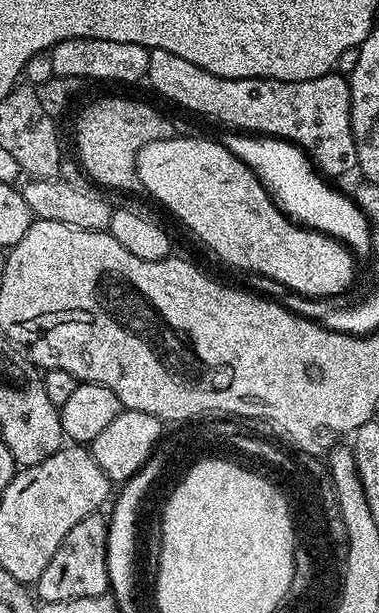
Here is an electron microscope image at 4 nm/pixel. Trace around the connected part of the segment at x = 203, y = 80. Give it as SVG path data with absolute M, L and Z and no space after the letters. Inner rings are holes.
M152 49L148 59L146 81L160 96L167 97L172 104L179 105L190 113L199 113L202 117L215 117L220 124L231 125L228 127L234 131L276 137L298 146L313 161L318 173L326 179L342 177L358 164L350 118L350 82L338 71L303 81L277 81L267 77L228 79L204 71L204 67L196 67L196 63L188 63L188 59L172 55L172 51Z

